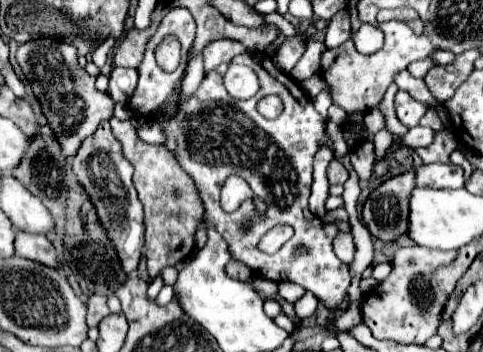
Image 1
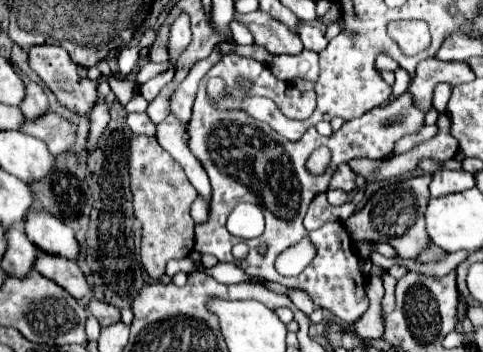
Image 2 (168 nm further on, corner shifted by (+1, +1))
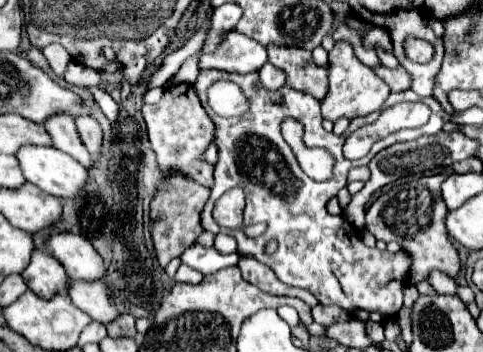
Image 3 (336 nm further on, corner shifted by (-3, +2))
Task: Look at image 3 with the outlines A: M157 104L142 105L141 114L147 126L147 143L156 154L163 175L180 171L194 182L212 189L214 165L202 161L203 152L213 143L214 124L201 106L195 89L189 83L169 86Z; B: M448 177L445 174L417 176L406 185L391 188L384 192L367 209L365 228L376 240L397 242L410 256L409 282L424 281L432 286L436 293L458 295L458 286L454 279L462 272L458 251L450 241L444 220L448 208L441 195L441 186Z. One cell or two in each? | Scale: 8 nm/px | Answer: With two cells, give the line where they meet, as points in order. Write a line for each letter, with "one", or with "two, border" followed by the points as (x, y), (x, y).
A: one
B: two, border (453, 279), (440, 270), (432, 270), (427, 275), (425, 281)

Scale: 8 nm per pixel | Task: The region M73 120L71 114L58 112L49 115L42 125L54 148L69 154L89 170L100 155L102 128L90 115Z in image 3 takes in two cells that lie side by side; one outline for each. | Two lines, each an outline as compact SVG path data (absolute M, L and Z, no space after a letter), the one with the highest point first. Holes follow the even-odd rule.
M58 112L57 114L49 115L49 118L45 119L42 125L46 134L51 137L54 148L69 154L79 164L82 164L85 169L89 170L97 158L89 154L83 143L81 143L73 120L71 114Z
M89 115L77 116L75 118L75 125L77 127L78 138L81 139L85 149L89 154L97 158L100 155L100 147L102 147L102 128L100 124Z

